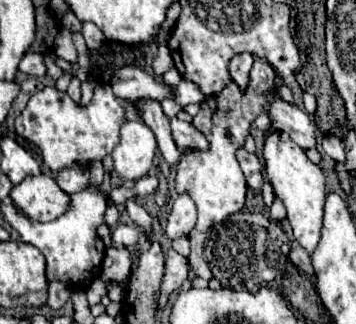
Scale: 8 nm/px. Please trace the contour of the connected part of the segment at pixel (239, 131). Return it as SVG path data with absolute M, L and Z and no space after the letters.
M256 59L252 65L252 73L250 73L246 91L242 91L234 81L230 81L220 93L204 97L204 101L200 103L198 115L192 119L192 125L200 133L204 133L210 147L206 151L202 151L202 149L184 151L184 157L180 159L180 165L176 167L176 177L174 177L176 193L190 195L198 209L198 221L188 235L188 239L190 239L188 263L190 263L192 273L206 281L212 279L212 273L204 259L206 233L210 231L212 225L224 221L228 215L238 213L244 207L248 187L246 187L244 173L242 173L234 153L236 153L236 149L242 147L242 143L248 135L250 123L264 111L266 97L262 93L274 89L274 75L276 75L276 71L264 59Z

